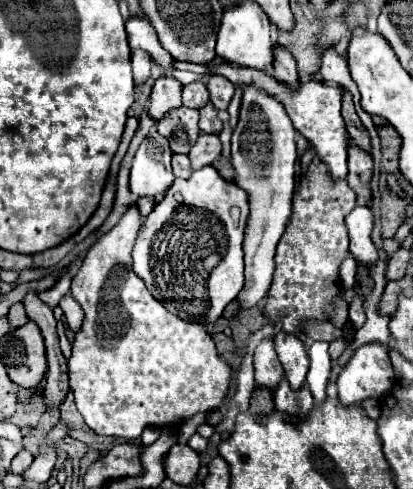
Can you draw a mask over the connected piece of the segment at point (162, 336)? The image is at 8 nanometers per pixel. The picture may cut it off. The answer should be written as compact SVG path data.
M130 206L120 222L88 250L72 280L72 296L84 310L84 322L76 332L68 360L68 382L76 398L76 408L96 434L116 436L128 442L136 442L144 428L178 430L194 414L218 410L232 380L232 368L220 358L206 328L168 312L162 302L152 296L144 280L132 272L132 248L140 226L142 218L138 216L138 208Z

